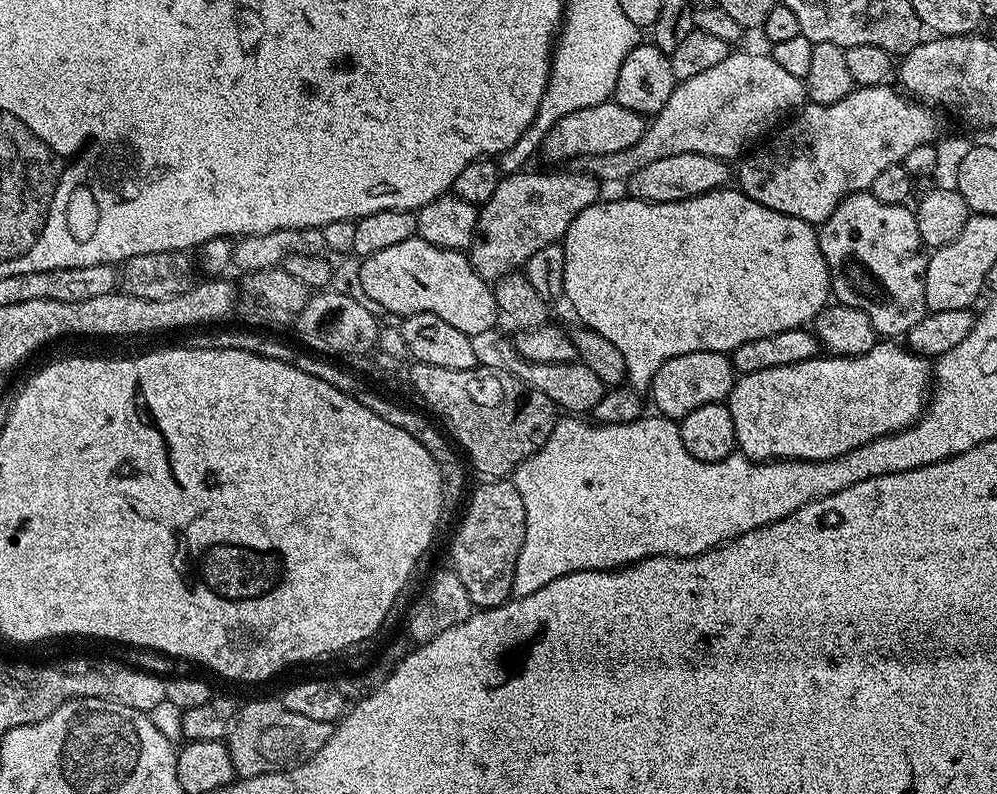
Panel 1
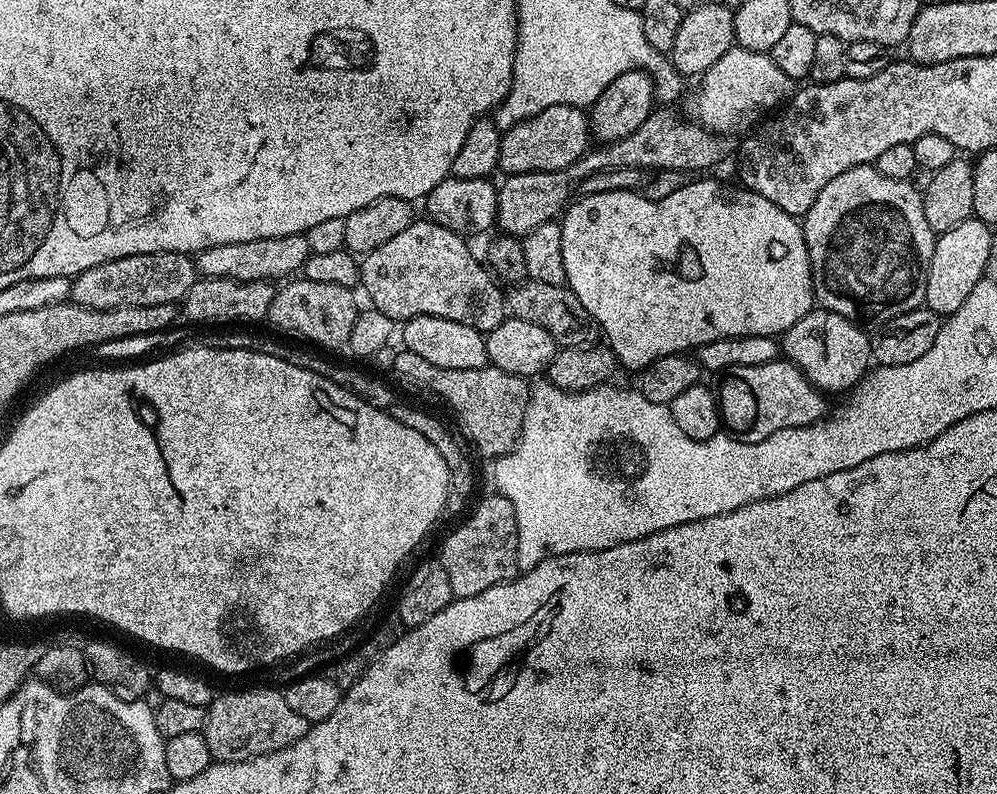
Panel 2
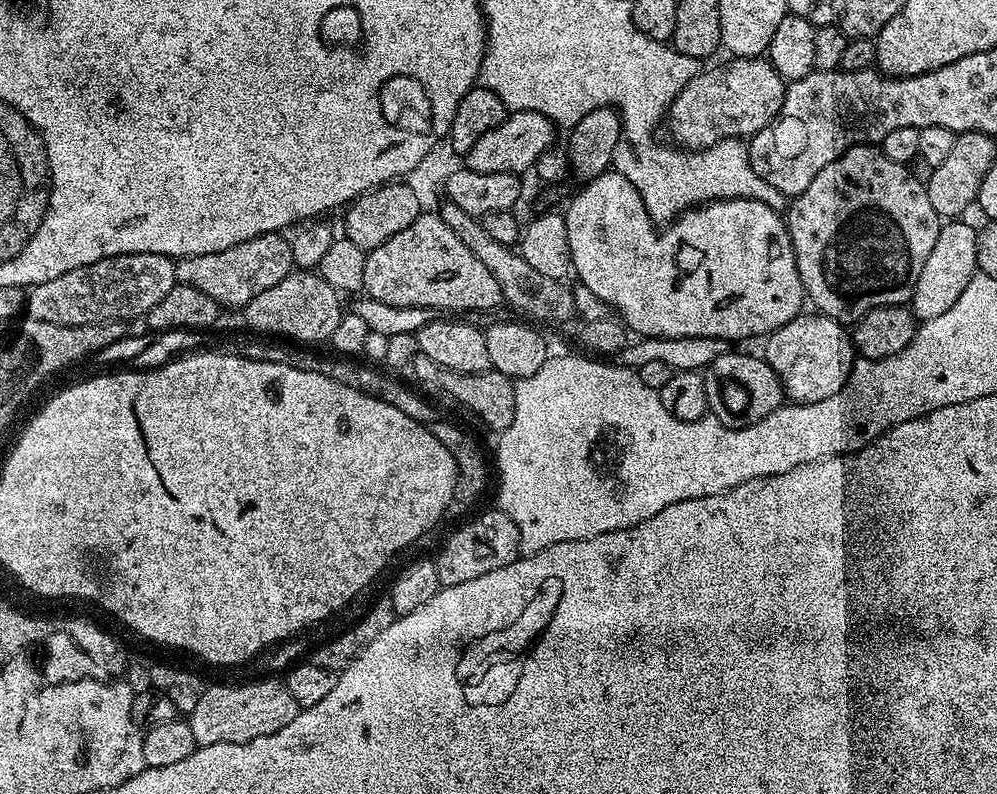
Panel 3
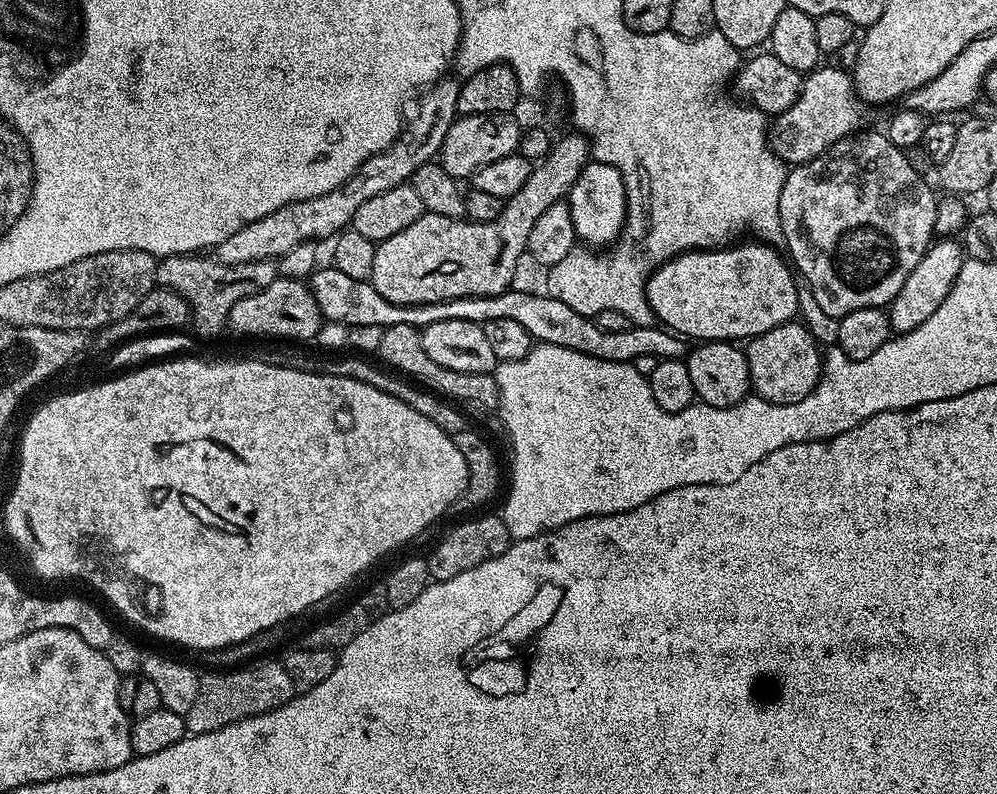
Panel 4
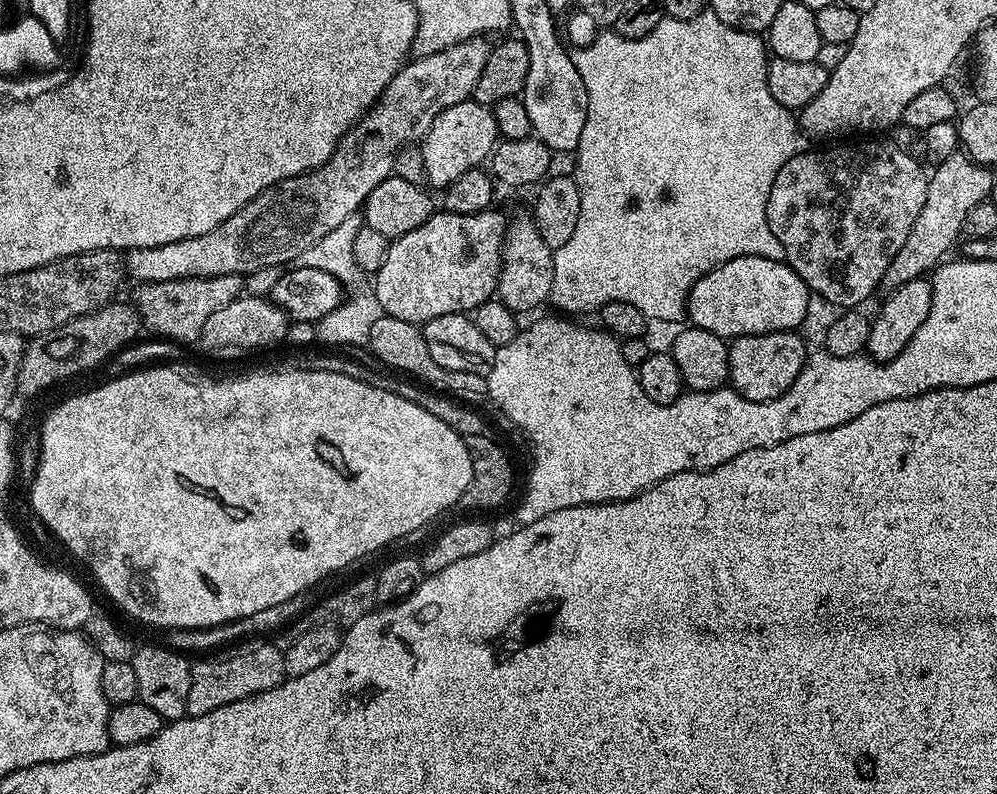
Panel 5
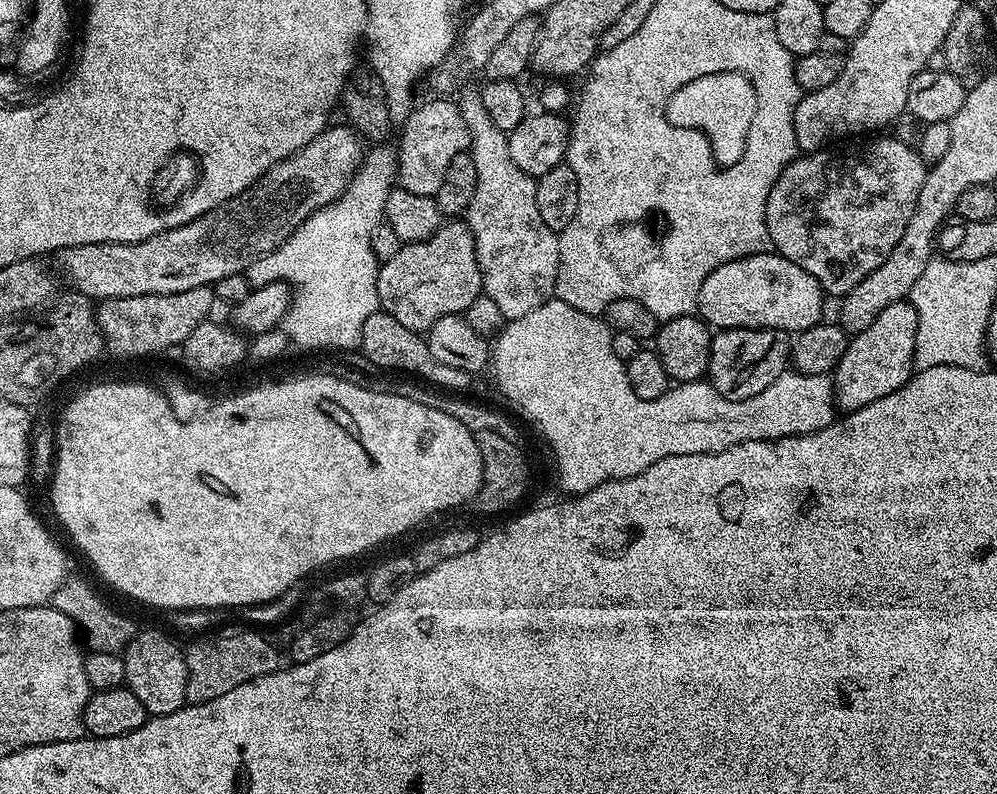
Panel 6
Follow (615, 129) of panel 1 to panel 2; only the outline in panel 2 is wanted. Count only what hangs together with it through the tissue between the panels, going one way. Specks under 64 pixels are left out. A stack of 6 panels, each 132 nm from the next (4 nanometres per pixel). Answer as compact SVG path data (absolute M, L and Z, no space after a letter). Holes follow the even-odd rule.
M555 104L528 120L518 122L518 126L507 129L500 137L500 167L504 174L517 172L562 172L575 160L581 160L584 153L589 151L588 140L593 139L590 127L590 116L584 108L575 108L572 104Z

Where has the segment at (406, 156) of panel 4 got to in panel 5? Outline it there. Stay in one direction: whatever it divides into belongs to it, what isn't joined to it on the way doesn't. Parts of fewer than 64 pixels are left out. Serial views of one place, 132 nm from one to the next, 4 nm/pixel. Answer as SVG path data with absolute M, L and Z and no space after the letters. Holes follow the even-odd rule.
M478 35L472 40L446 46L446 50L438 50L438 54L409 59L408 63L398 70L390 86L386 86L377 104L341 138L334 154L322 167L312 172L304 172L301 176L286 178L274 187L262 190L258 198L246 202L242 210L230 214L230 218L214 226L210 234L198 234L198 238L182 238L182 242L166 242L166 246L131 249L126 256L127 275L131 279L133 276L133 281L136 282L170 282L182 278L210 278L222 274L247 277L248 273L254 270L262 270L262 266L288 266L299 261L300 256L310 250L310 246L326 238L330 230L342 226L346 218L357 215L363 209L366 198L370 198L370 190L374 190L378 182L393 175L392 167L396 156L403 148L423 141L430 126L434 126L434 118L438 118L442 110L471 97L478 82L478 74L482 74L482 66L486 66L490 51L489 41L484 40L487 39L483 35Z

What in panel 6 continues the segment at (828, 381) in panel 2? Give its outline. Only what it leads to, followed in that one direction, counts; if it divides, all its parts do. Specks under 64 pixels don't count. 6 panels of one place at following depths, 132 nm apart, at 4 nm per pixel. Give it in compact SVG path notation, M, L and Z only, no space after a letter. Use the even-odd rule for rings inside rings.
M721 328L712 338L706 380L722 398L754 398L754 394L762 394L774 378L789 371L791 355L789 333L777 328Z

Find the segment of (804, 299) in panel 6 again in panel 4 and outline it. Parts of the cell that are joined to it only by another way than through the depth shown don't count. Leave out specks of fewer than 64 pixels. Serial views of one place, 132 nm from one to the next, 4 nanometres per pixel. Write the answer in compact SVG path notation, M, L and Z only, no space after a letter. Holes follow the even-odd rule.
M763 242L751 243L683 252L680 256L675 256L673 260L667 260L661 264L649 276L647 286L648 305L656 315L657 321L681 337L689 341L692 339L692 342L710 340L744 342L766 330L774 330L774 326L789 323L795 317L792 315L800 304L800 296L796 293L797 277L789 261L777 249Z

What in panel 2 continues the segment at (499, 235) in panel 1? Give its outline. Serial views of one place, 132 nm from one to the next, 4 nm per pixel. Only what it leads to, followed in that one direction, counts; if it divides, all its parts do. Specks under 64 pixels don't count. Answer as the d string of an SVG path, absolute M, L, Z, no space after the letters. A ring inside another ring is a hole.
M654 110L650 114L650 118L646 118L646 122L642 122L642 126L638 126L638 130L634 130L634 134L626 134L626 138L616 140L612 144L600 144L597 152L595 150L585 152L581 160L575 160L562 172L517 172L509 175L505 179L508 181L504 185L501 183L498 188L496 224L499 231L509 236L522 238L527 232L534 230L534 226L542 226L547 220L556 220L565 211L566 205L573 195L573 193L571 194L572 188L574 192L574 186L579 185L580 181L595 172L605 172L611 168L639 168L641 170L660 168L656 170L663 170L668 174L681 174L680 172L700 174L703 173L700 172L703 168L712 168L715 164L722 163L731 152L733 155L737 151L737 141L732 141L731 135L708 131L701 124L689 122L687 119L679 120L672 112L660 111Z

